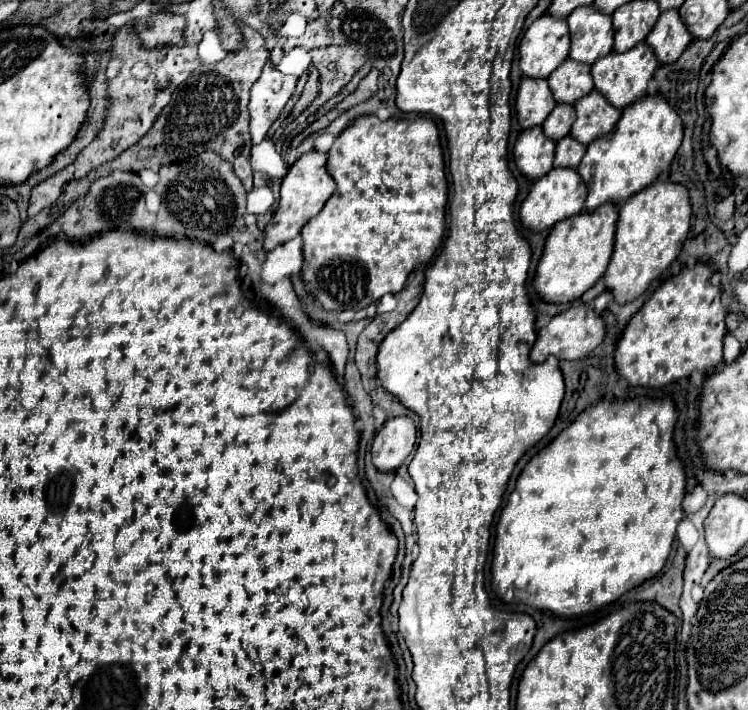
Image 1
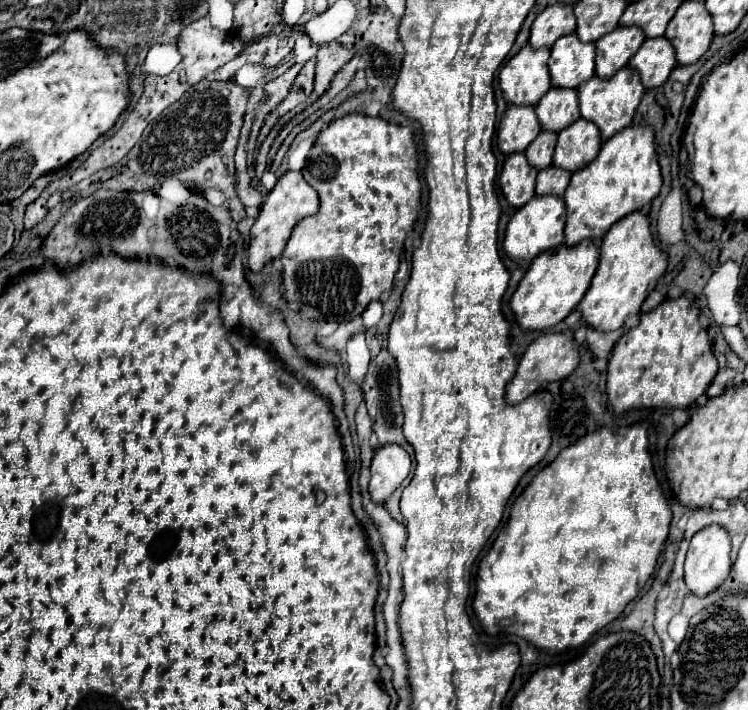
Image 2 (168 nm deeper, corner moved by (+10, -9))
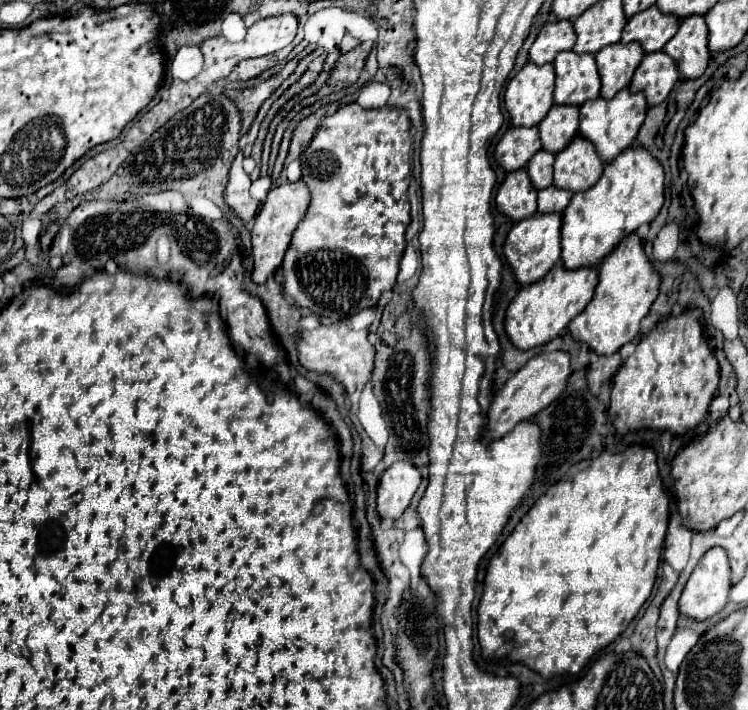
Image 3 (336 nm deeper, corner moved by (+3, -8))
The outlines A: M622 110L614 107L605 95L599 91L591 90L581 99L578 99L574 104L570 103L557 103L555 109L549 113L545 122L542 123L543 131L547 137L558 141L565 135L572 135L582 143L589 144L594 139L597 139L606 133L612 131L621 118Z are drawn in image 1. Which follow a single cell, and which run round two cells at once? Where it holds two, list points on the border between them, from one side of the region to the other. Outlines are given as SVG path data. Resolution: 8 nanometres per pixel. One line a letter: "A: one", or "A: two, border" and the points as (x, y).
A: two, border (574, 104), (575, 120), (571, 125), (570, 133)

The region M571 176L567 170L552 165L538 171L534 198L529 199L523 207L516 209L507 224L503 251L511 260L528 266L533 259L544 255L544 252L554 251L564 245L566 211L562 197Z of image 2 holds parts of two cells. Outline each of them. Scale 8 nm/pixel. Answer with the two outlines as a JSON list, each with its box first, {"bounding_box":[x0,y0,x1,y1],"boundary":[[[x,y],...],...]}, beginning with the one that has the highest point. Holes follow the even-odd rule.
[{"bounding_box":[535,166,571,196],"boundary":[[[548,166],[538,171],[536,178],[535,195],[537,196],[564,196],[565,189],[570,182],[571,173],[555,166]]]},{"bounding_box":[503,195,566,266],"boundary":[[[535,195],[523,207],[516,209],[510,218],[503,240],[503,251],[511,260],[528,266],[544,252],[554,251],[564,245],[565,221],[566,211],[562,198]]]}]

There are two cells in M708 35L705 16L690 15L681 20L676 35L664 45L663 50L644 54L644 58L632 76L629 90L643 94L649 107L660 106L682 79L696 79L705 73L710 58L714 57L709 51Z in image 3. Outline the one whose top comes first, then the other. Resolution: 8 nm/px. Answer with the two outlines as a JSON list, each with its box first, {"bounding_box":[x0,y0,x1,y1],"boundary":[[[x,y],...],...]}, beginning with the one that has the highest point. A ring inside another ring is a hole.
[{"bounding_box":[663,15,714,80],"boundary":[[[690,15],[681,20],[676,35],[664,45],[663,51],[674,59],[683,80],[701,77],[714,57],[709,51],[708,35],[705,16]]]},{"bounding_box":[629,50,681,107],"boundary":[[[661,50],[644,54],[632,76],[629,90],[643,94],[648,106],[655,107],[668,98],[668,94],[681,80],[676,62]]]}]

